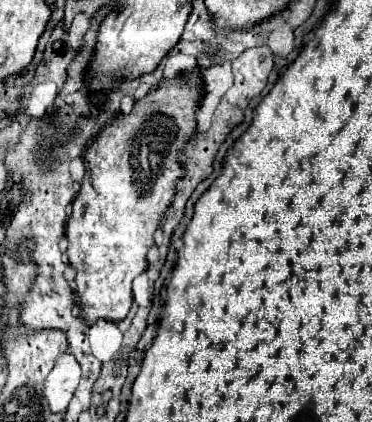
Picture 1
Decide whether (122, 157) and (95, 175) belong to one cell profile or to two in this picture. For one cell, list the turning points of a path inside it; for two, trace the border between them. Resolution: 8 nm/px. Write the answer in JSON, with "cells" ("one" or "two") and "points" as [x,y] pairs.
{"cells":"one","points":[[117,177]]}

